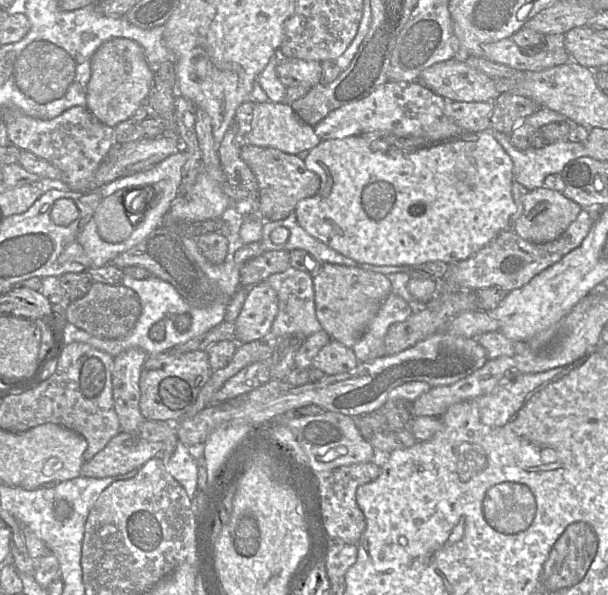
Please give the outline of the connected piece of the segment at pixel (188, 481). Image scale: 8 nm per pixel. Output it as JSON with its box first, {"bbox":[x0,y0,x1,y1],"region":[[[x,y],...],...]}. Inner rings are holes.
{"bbox":[163,440,198,500],"region":[[[178,440],[175,451],[169,458],[163,458],[166,470],[185,489],[192,500],[198,490],[198,460],[196,460],[189,447]]]}

